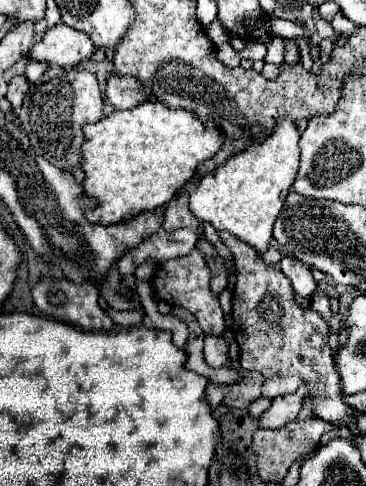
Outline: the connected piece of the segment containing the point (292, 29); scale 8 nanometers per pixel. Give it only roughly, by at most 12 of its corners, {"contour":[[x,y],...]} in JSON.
{"contour":[[271,19],[271,33],[283,37],[303,37],[297,23]]}

